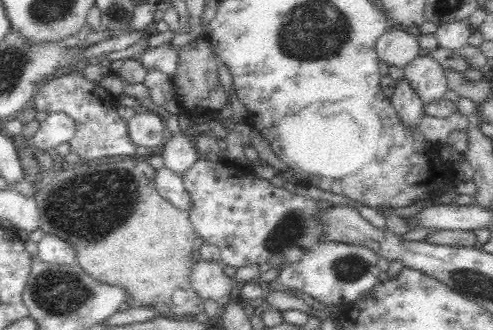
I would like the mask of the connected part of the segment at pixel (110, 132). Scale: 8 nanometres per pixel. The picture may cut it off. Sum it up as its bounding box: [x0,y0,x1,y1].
[35,72,163,160]

